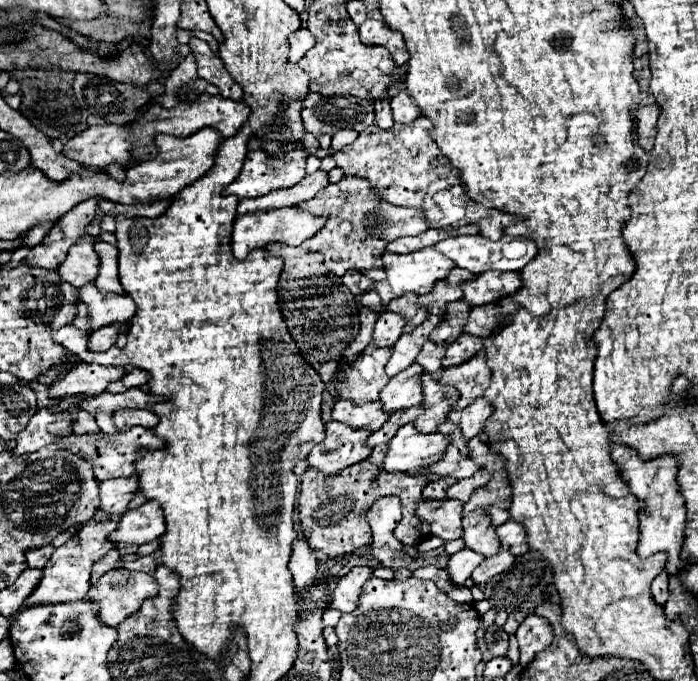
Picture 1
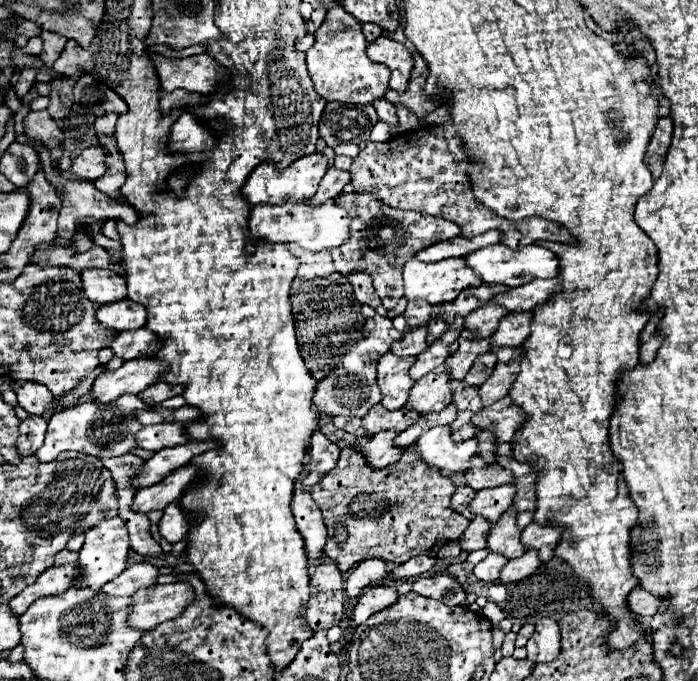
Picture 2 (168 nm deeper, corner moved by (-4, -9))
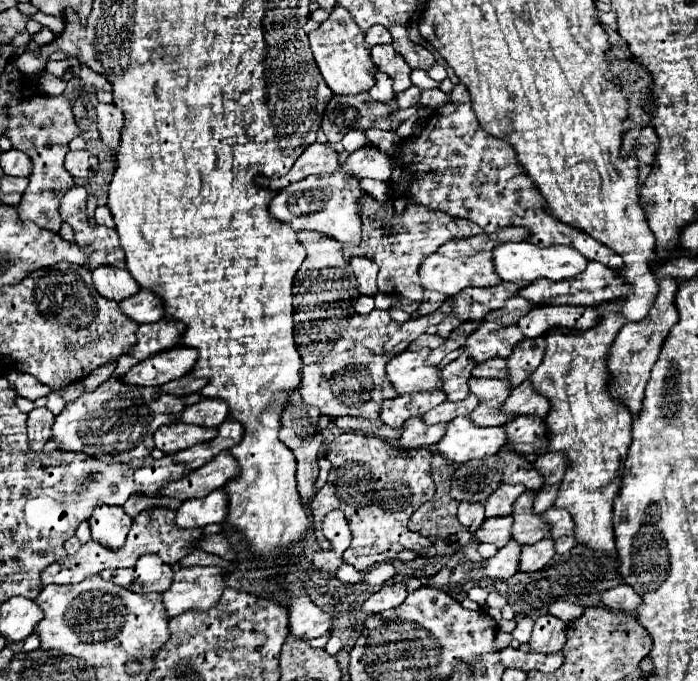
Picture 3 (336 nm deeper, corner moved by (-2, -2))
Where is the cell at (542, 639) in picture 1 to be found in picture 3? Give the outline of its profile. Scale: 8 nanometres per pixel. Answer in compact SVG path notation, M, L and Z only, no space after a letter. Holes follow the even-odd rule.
M541 615L535 621L533 627L533 635L531 635L531 649L537 653L553 653L553 651L561 651L567 637L565 637L567 625L553 617L553 615Z

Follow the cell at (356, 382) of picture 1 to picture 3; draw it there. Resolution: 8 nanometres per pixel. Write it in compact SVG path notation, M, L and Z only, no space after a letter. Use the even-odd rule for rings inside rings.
M429 349L421 351L405 351L393 357L387 365L387 375L393 381L393 387L399 395L415 393L415 391L429 391L439 389L443 385L441 371L437 367L425 365Z

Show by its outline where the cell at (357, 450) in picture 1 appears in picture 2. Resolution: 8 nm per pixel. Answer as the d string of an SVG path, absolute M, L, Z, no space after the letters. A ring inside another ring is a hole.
M377 432L363 442L349 444L349 448L355 448L357 452L361 452L369 468L385 468L385 466L393 464L395 460L399 460L399 456L403 452L393 446L395 434L397 432Z

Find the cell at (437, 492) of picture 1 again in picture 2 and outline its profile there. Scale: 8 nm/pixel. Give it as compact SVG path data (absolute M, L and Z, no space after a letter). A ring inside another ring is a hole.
M459 486L457 490L455 490L455 494L453 494L453 498L451 498L451 508L455 510L455 512L459 512L459 514L463 514L467 520L471 520L471 512L469 512L469 508L467 508L467 504L469 504L469 500L475 496L475 490L473 488L469 488L469 486Z

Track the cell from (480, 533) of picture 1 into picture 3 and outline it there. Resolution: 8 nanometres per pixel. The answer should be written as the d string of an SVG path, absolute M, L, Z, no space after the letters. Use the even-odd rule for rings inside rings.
M525 491L515 501L513 539L519 541L521 545L541 541L551 531L551 525L547 525L547 521L541 515L533 513L533 497L535 497L535 491Z

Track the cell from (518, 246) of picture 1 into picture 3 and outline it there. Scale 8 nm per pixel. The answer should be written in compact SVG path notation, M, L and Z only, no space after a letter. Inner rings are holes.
M529 241L521 243L505 243L493 249L495 255L495 269L503 281L513 283L533 283L535 279L549 279L549 281L563 281L573 279L587 267L587 257L583 257L577 249L567 245L553 245L553 247L539 247Z

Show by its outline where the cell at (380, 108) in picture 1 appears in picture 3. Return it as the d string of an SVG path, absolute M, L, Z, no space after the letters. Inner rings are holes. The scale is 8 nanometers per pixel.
M377 71L375 73L375 85L371 87L371 97L375 101L391 101L395 97L395 91L393 91L393 79L389 79L387 73L383 71Z

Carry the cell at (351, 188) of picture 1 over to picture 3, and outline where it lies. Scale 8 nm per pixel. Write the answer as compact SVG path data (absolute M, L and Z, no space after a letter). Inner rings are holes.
M371 195L361 201L361 217L365 221L365 231L363 231L363 241L359 247L345 247L345 257L367 257L373 259L381 271L379 271L379 291L407 297L421 301L423 299L423 285L419 279L419 267L425 257L435 253L443 243L451 239L467 239L481 235L483 229L475 225L469 219L459 219L451 217L443 211L433 211L423 205L407 203L405 199L391 199L385 205L379 205Z

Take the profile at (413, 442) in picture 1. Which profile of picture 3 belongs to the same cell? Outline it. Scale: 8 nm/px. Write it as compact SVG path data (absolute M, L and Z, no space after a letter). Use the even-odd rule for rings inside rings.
M457 417L447 423L445 437L437 443L437 451L457 463L499 453L507 443L503 427L479 427L469 417Z

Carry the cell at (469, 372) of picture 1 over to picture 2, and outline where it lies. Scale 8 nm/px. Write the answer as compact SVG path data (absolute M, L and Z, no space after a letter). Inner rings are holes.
M499 348L497 350L497 364L491 376L481 386L477 386L483 406L489 406L497 402L499 398L507 396L511 388L511 380L515 380L519 372L519 356L521 356L521 348Z

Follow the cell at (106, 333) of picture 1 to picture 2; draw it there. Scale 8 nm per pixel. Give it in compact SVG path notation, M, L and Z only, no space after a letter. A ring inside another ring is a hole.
M139 328L135 332L123 332L115 336L115 340L111 342L111 350L123 360L141 358L159 350L159 338L147 328Z

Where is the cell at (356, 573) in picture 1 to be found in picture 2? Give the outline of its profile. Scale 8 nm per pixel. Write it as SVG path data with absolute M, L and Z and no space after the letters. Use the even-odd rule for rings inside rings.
M377 584L377 586L367 586L363 590L363 594L359 596L355 608L353 608L353 616L351 620L359 626L363 624L371 614L379 612L381 608L387 608L387 604L393 604L397 600L397 590L391 588L391 586L383 586L383 584Z

